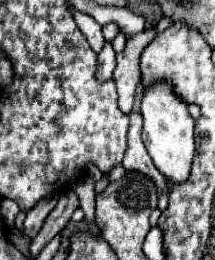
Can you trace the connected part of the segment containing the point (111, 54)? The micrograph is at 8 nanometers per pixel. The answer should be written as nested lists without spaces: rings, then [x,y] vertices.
[[[105,42],[99,52],[99,58],[97,58],[95,74],[99,80],[109,80],[109,78],[113,78],[113,68],[115,68],[115,50],[113,50],[111,42]]]

